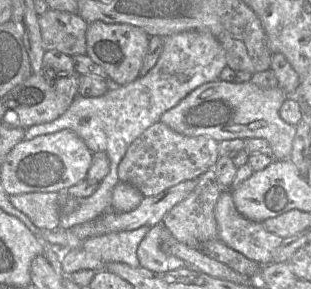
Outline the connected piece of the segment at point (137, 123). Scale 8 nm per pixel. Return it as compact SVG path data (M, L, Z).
M186 31L173 34L164 37L163 50L156 65L144 76L131 83L109 88L100 97L88 98L78 95L57 119L25 129L24 140L69 129L85 142L92 153L105 152L108 155L109 173L99 182L96 191L83 199L77 210L61 216L60 227L72 228L93 222L111 210L113 189L120 182L118 165L128 147L146 129L160 121L166 111L176 106L191 91L205 83L218 80L226 65L225 50L210 33Z

